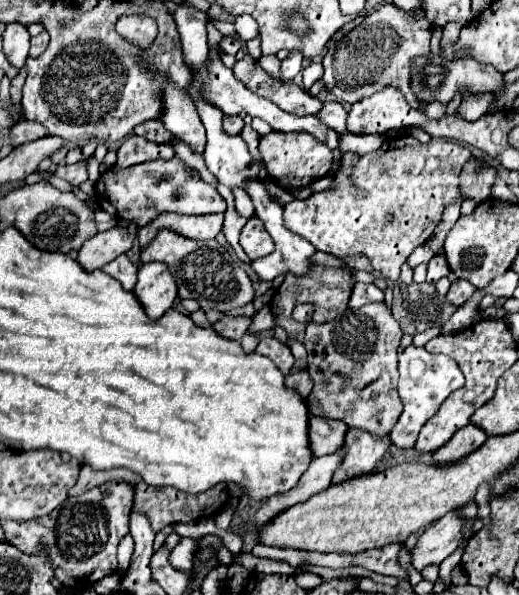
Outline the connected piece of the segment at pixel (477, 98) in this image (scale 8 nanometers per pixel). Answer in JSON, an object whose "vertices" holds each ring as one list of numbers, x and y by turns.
{"vertices":[[475,94,471,98,467,96,467,100,463,100,457,112,463,116,463,120,479,120,479,116,487,114,491,100,493,100,493,94]]}

